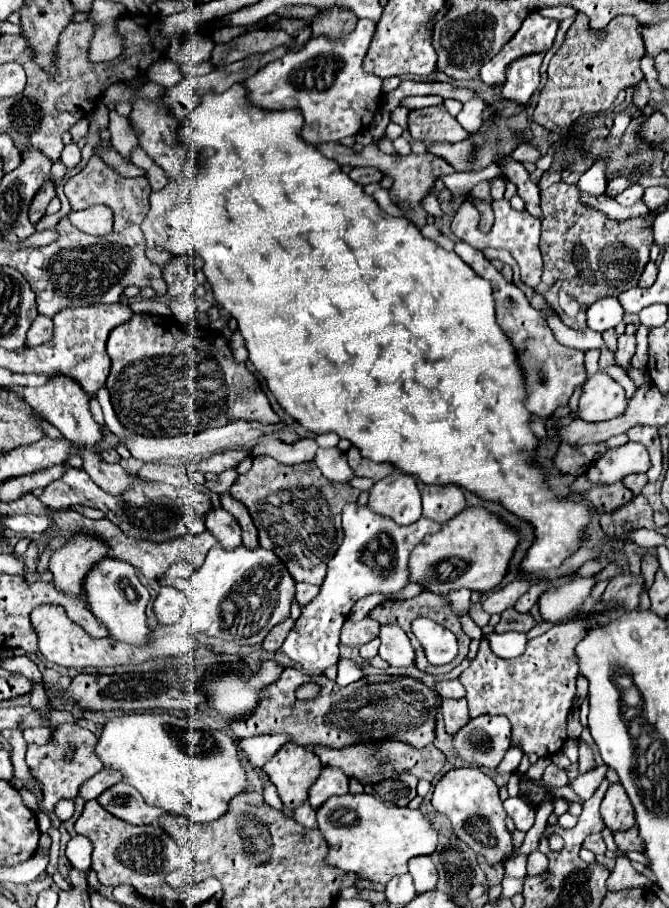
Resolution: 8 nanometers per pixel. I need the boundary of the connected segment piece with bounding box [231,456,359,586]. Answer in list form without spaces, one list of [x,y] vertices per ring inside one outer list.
[[[257,456],[253,460],[253,468],[247,474],[237,476],[235,484],[231,486],[231,494],[243,502],[259,530],[259,544],[263,548],[275,550],[291,576],[297,582],[307,582],[307,584],[323,584],[327,576],[327,562],[331,556],[335,556],[337,548],[343,542],[343,528],[341,528],[341,510],[347,502],[355,502],[359,496],[359,490],[349,486],[347,482],[331,482],[327,480],[315,462],[303,462],[295,466],[287,466],[277,462],[271,456]]]

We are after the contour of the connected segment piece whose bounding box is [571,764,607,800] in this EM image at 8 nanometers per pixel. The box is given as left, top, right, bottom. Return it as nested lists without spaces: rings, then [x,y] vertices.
[[[603,764],[603,766],[593,768],[593,770],[587,772],[587,774],[581,774],[581,776],[571,784],[571,788],[575,790],[577,796],[581,796],[583,800],[589,800],[605,778],[607,778],[607,766]]]

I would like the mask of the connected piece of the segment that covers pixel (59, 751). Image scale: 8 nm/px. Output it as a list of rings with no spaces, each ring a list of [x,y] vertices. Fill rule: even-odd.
[[[61,724],[61,726],[53,728],[53,740],[49,744],[45,744],[45,746],[29,744],[27,746],[27,766],[29,766],[31,774],[43,784],[43,802],[41,802],[43,812],[53,812],[53,808],[59,800],[75,798],[79,794],[81,784],[87,782],[91,776],[95,776],[99,770],[103,770],[103,762],[95,756],[95,740],[97,740],[97,736],[91,734],[89,730],[81,728],[79,724]],[[69,744],[73,744],[75,756],[71,762],[65,762],[63,756],[67,752]]]

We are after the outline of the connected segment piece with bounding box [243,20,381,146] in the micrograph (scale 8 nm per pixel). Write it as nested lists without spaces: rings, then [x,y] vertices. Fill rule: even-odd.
[[[359,20],[357,28],[353,32],[353,38],[345,38],[345,40],[329,40],[327,36],[311,38],[303,50],[285,54],[283,58],[267,64],[257,74],[247,78],[243,82],[243,86],[247,90],[247,100],[253,106],[257,106],[261,110],[269,110],[269,112],[271,110],[291,110],[291,108],[301,110],[303,120],[305,120],[301,138],[313,146],[321,144],[321,142],[339,142],[341,138],[347,138],[347,136],[353,136],[353,134],[365,130],[373,122],[373,116],[379,108],[379,96],[381,96],[381,78],[367,74],[361,68],[361,62],[367,54],[373,34],[375,34],[375,22]]]

